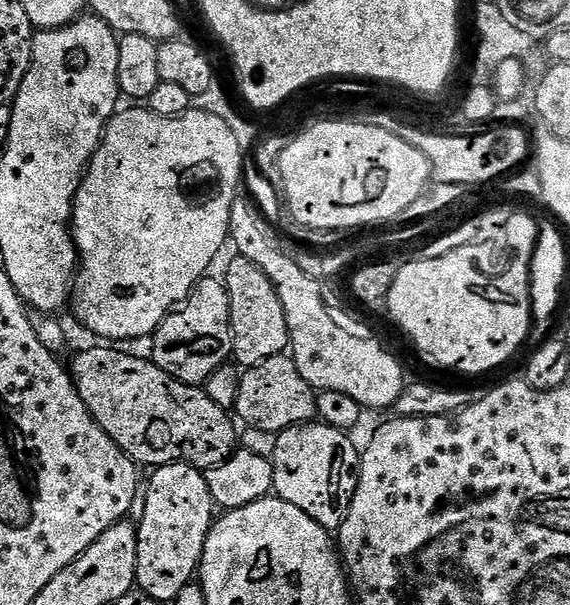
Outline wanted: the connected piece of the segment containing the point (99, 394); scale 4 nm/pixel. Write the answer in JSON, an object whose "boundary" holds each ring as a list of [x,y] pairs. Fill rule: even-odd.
{"boundary":[[[95,344],[83,350],[69,362],[71,381],[81,400],[87,405],[95,422],[129,457],[143,468],[167,466],[170,462],[188,462],[190,466],[210,468],[220,466],[231,457],[237,446],[236,423],[232,415],[218,407],[203,388],[186,386],[181,380],[169,376],[146,357],[126,354],[126,349],[112,348],[107,344]]]}

